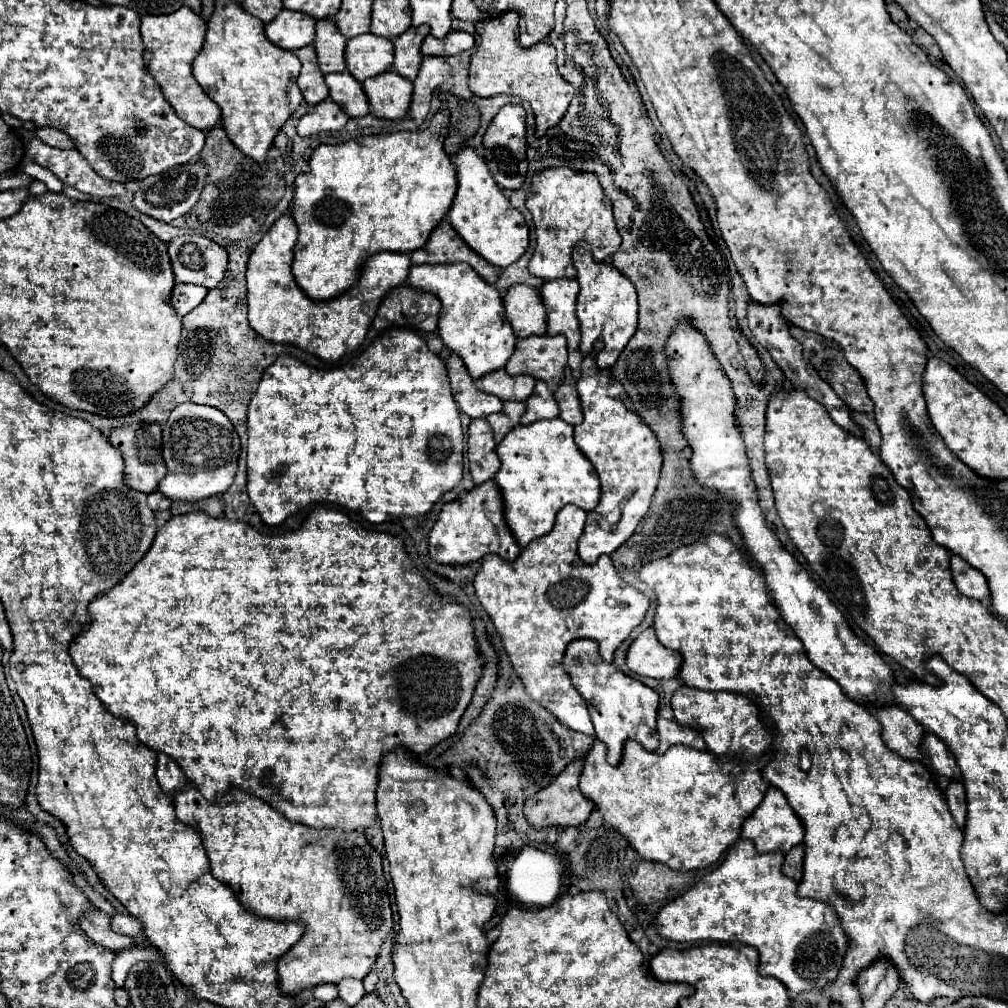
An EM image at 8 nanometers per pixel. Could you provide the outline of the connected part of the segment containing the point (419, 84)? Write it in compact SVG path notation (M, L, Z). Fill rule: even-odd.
M424 57L418 77L414 79L414 95L410 103L410 117L416 125L422 125L428 109L432 91L450 77L450 65L442 57Z

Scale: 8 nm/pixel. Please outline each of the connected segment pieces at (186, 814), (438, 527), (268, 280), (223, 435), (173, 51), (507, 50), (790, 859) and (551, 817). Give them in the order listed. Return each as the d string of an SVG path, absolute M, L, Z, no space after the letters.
M188 783L182 793L172 797L172 801L180 821L202 835L212 875L234 889L246 911L272 921L302 921L302 925L308 927L300 941L278 959L276 971L280 977L280 989L286 995L296 995L324 983L338 985L346 977L364 979L370 973L380 955L382 943L392 935L392 907L382 871L382 855L368 843L362 831L312 829L302 823L292 823L262 799L240 789L232 789L218 801L218 805L208 805L200 791Z
M494 481L480 483L472 491L466 491L458 499L446 503L428 535L428 555L432 561L442 565L466 565L480 561L488 553L496 553L506 561L514 561L520 555L520 545L506 527L502 497Z
M286 213L270 227L250 253L246 269L248 323L258 335L266 337L266 341L292 343L310 355L336 363L364 341L378 311L378 303L388 291L406 283L412 263L410 257L402 253L378 253L366 261L366 267L354 287L340 297L318 303L308 299L292 277L292 247L296 243L296 235L296 225L290 213Z
M180 403L162 425L162 453L168 467L158 491L172 501L198 501L222 495L234 481L240 453L240 439L226 415L216 407Z
M182 7L170 15L144 15L142 17L142 41L144 41L144 63L148 73L160 85L164 99L172 105L176 115L196 129L212 129L220 121L220 107L202 91L198 81L192 77L192 61L200 53L206 37L206 23L198 13Z
M508 11L500 17L478 21L476 33L480 45L470 57L468 87L478 97L492 97L500 93L518 95L530 103L536 117L536 137L542 137L550 127L558 125L568 109L574 89L566 83L556 69L556 49L552 43L536 43L524 49L518 41L518 13Z
M796 845L786 857L784 857L784 865L782 865L782 873L792 877L794 881L802 879L802 857L804 857L804 847Z
M572 761L546 789L538 791L534 797L530 797L524 803L524 817L534 829L546 829L546 827L576 827L584 825L588 815L592 813L594 805L580 793L578 789L578 777L582 771L582 761Z

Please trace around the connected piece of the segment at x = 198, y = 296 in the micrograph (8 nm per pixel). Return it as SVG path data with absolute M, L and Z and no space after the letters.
M178 283L172 289L172 305L182 317L182 315L190 313L198 303L202 303L206 293L208 293L208 289L204 289L200 285L182 285L182 283Z

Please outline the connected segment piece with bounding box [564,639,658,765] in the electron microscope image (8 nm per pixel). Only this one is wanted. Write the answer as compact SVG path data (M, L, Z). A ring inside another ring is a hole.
M592 639L572 641L564 653L564 667L572 679L572 685L578 689L578 693L584 697L588 705L596 737L606 745L606 757L612 765L620 761L622 745L626 739L638 741L646 751L658 749L658 693L654 689L624 675L614 665L604 663L598 655L598 643Z

